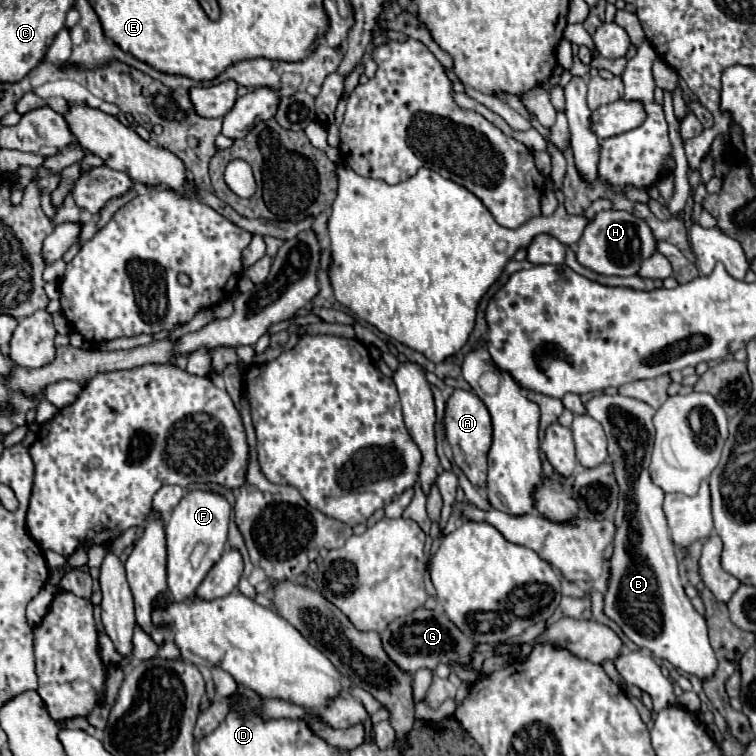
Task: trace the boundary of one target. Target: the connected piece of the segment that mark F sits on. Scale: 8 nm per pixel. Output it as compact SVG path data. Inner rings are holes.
M190 490L182 502L178 502L178 506L170 512L168 520L166 520L166 542L168 542L168 592L170 598L174 600L184 600L186 596L194 594L196 588L200 586L200 582L204 580L206 572L212 568L212 564L216 564L226 548L226 540L228 540L228 520L230 520L230 512L232 506L230 502L218 494L218 492L210 492L210 490ZM204 540L208 544L208 552L202 558L198 568L192 568L190 564L190 552L196 546L196 542Z

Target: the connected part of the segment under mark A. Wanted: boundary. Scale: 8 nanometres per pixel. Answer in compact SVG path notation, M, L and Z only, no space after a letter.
M454 390L454 394L446 402L444 424L446 424L446 440L454 452L454 464L464 472L464 476L474 486L482 488L486 484L486 458L492 444L490 412L474 392Z

